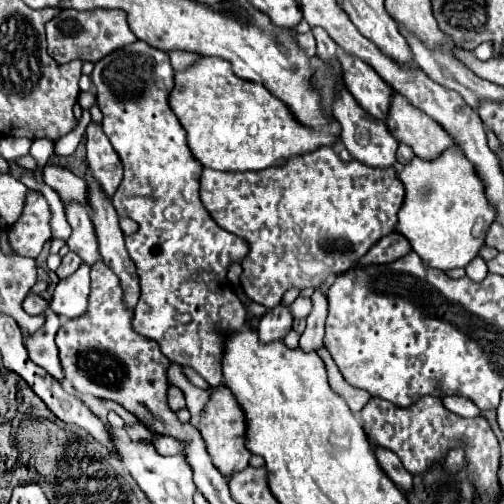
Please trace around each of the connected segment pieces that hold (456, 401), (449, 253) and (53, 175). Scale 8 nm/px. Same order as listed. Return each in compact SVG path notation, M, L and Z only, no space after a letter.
M442 397L442 405L460 417L478 417L480 415L480 409L470 399L464 399L464 397Z
M452 145L432 161L414 157L398 171L398 179L402 179L406 197L394 231L404 235L412 251L430 267L442 271L466 267L484 245L484 235L496 219L496 211L486 197L480 175L464 157L460 145Z
M44 165L42 177L60 195L60 199L64 203L78 201L78 203L82 203L82 205L88 207L88 203L86 203L88 187L86 187L84 179L76 177L74 173L70 173L64 167L58 167L58 165Z

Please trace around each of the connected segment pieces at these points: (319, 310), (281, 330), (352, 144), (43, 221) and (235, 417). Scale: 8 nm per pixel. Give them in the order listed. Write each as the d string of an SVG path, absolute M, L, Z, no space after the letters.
M320 289L314 291L312 295L312 311L306 319L306 331L300 337L300 347L304 351L316 351L318 347L322 347L324 343L324 321L326 321L326 313L328 313L328 303L326 297L322 295Z
M278 305L274 309L268 309L260 323L258 323L258 335L264 339L264 343L270 343L270 341L278 341L278 339L284 339L286 333L292 329L292 311L288 305Z
M342 85L336 89L336 101L332 105L332 113L338 119L342 133L340 139L346 145L346 149L350 151L350 155L354 159L358 159L360 163L366 163L370 167L392 167L396 163L396 149L398 149L398 141L390 135L390 131L386 129L384 121L374 119L370 113L366 113L350 95L350 91Z
M28 191L20 219L6 229L6 237L12 251L20 257L36 259L44 243L52 239L50 219L52 211L48 201L40 193Z
M224 385L210 387L210 399L208 399L208 403L204 405L204 409L200 413L198 431L200 431L202 439L206 441L206 449L208 449L208 455L212 459L214 467L228 479L234 473L248 467L250 451L244 447L244 435L246 435L244 421L246 419L242 415L242 409L238 407L234 395L230 395L230 389L226 389Z

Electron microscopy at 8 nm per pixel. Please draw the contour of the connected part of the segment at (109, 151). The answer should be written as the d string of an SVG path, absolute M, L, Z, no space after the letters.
M90 123L86 129L86 147L88 147L88 169L94 179L100 181L104 193L108 197L114 195L122 181L122 163L118 153L112 149L100 125Z

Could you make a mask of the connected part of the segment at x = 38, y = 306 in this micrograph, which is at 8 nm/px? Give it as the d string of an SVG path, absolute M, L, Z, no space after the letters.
M28 293L26 299L22 301L22 309L24 309L28 315L40 315L40 313L44 313L44 311L48 309L48 303L46 303L42 297L38 297L38 295L34 295L34 293Z

